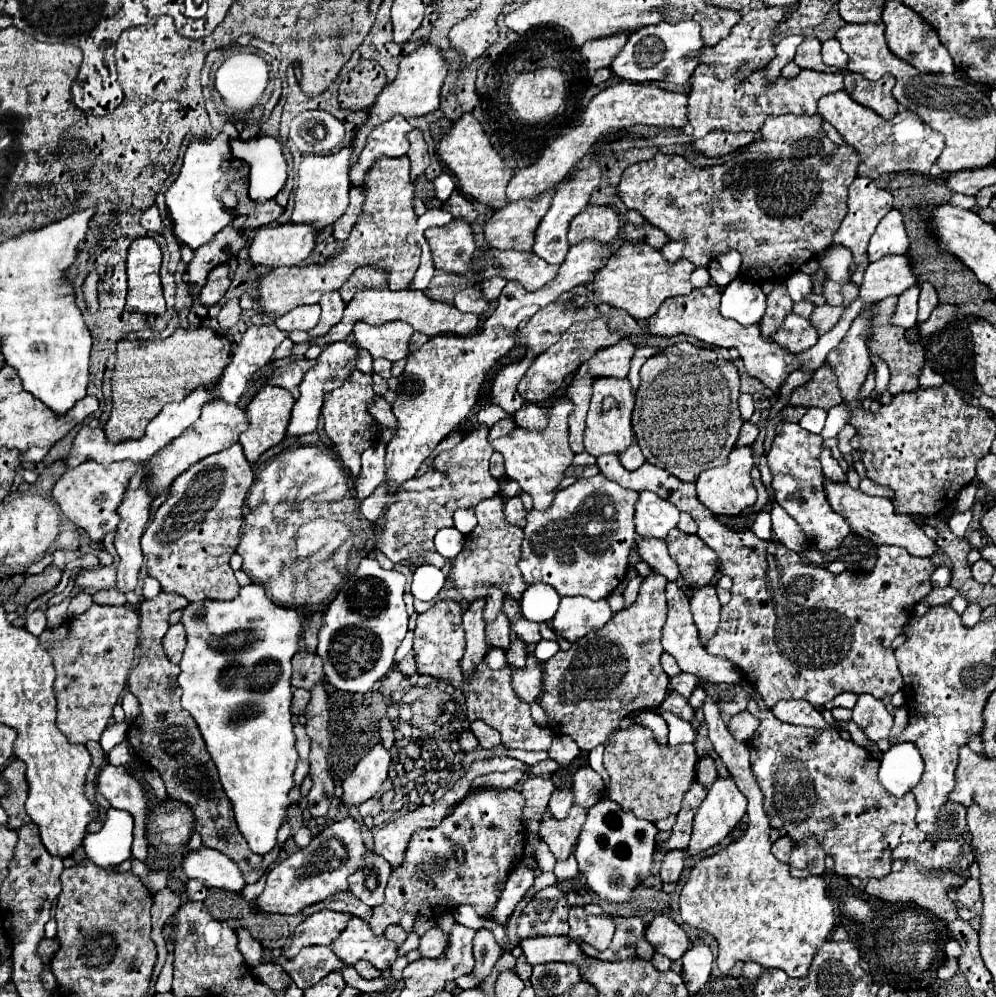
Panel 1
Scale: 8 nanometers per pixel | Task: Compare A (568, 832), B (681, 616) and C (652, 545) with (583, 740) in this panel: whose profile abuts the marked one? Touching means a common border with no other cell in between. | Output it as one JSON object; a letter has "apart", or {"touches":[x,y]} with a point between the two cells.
{"A":"apart","B":{"touches":[665,618]},"C":{"touches":[661,573]}}

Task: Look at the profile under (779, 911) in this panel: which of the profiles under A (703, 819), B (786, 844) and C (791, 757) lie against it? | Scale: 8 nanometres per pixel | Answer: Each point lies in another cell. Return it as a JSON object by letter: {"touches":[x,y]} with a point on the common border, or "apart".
{"A":{"touches":[740,791]},"B":{"touches":[775,856]},"C":{"touches":[758,785]}}

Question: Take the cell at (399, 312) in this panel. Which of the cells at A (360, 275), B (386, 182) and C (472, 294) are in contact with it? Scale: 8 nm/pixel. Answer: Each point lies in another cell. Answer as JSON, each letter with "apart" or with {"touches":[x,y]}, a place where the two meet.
{"A":{"touches":[366,289]},"B":{"touches":[398,290]},"C":{"touches":[465,312]}}

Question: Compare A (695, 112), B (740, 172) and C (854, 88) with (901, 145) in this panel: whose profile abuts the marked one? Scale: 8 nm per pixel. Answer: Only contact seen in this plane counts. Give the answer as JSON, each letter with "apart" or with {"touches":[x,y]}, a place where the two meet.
{"A":{"touches":[824,95]},"B":{"touches":[858,154]},"C":{"touches":[870,108]}}

